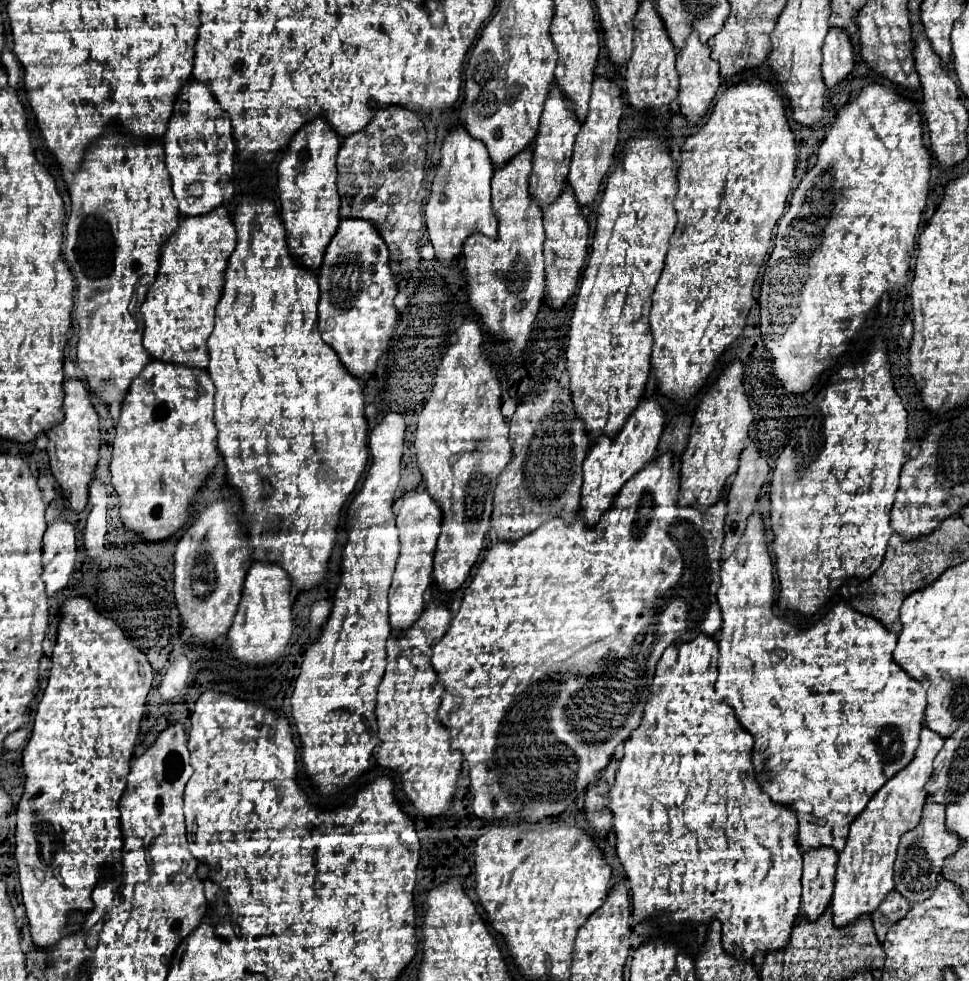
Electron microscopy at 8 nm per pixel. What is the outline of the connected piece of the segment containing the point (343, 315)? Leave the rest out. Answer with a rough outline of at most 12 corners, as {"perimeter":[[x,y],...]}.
{"perimeter":[[340,218],[318,270],[318,328],[374,372],[398,286],[370,222]]}

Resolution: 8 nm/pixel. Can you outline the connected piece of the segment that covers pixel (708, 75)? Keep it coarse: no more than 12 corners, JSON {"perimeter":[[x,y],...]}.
{"perimeter":[[696,30],[676,56],[680,112],[698,122],[720,88]]}

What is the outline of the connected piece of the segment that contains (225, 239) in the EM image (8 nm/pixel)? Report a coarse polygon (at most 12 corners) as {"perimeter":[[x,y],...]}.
{"perimeter":[[178,220],[140,308],[152,358],[208,368],[236,230]]}

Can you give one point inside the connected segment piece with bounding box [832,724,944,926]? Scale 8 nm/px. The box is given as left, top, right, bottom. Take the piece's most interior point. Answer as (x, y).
(864, 875)

